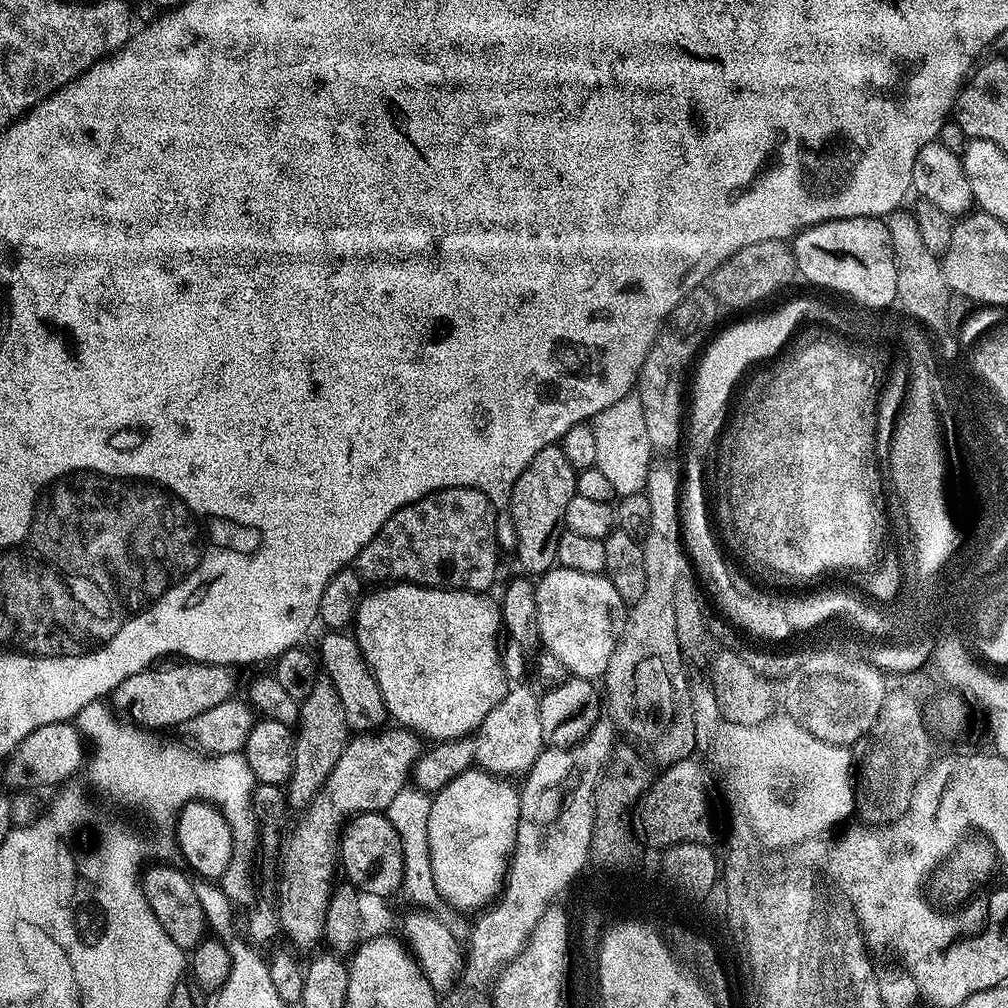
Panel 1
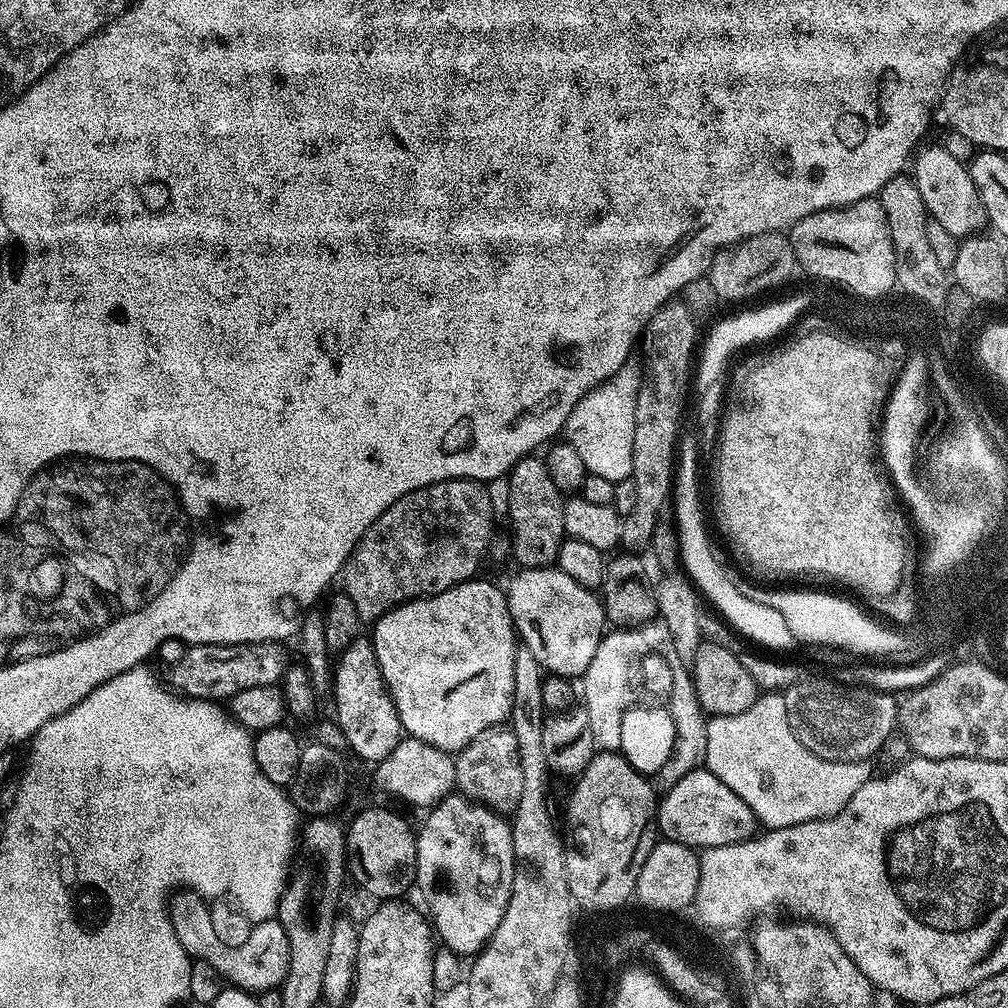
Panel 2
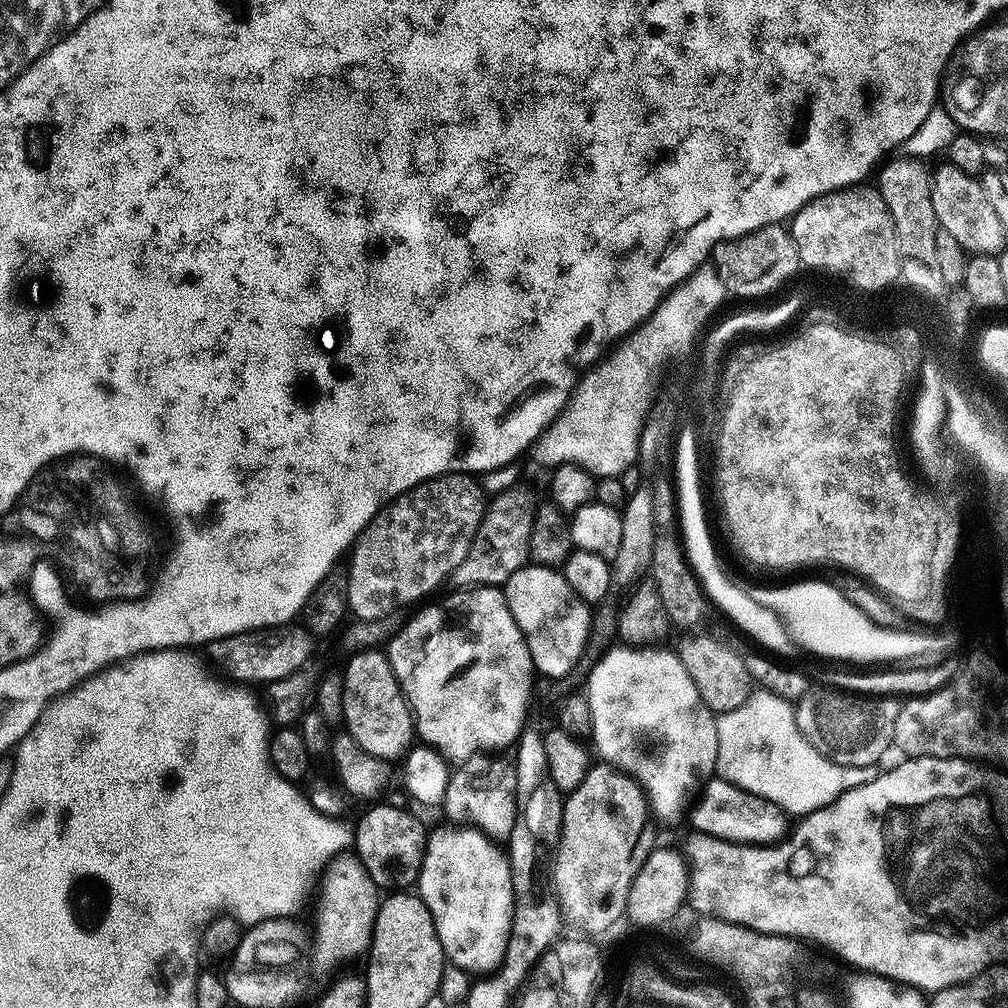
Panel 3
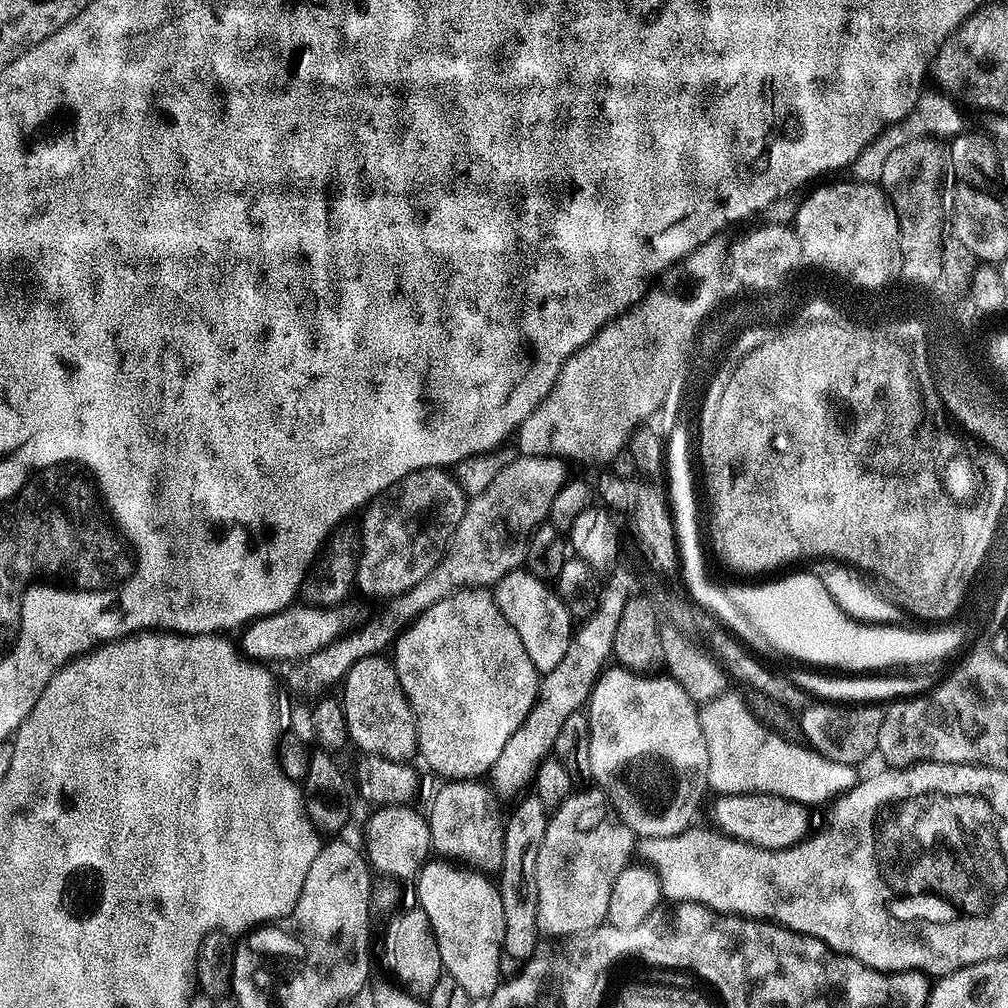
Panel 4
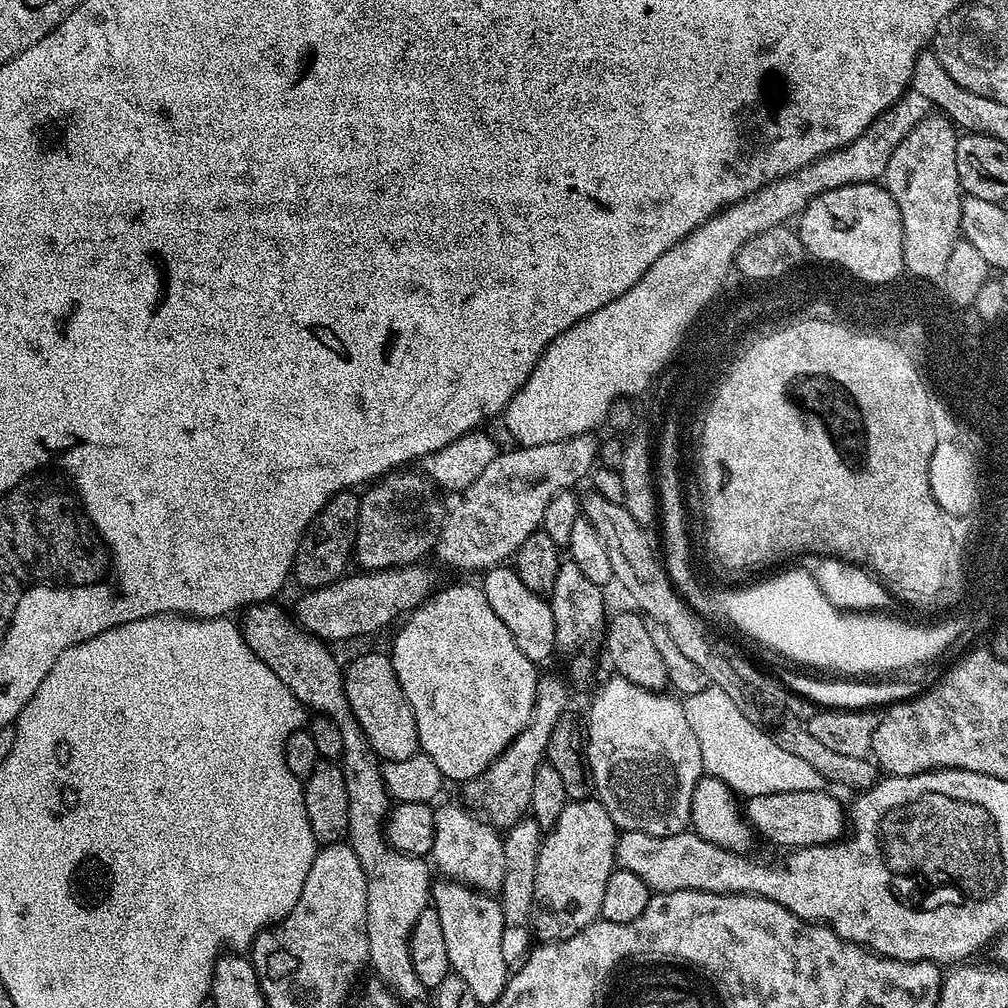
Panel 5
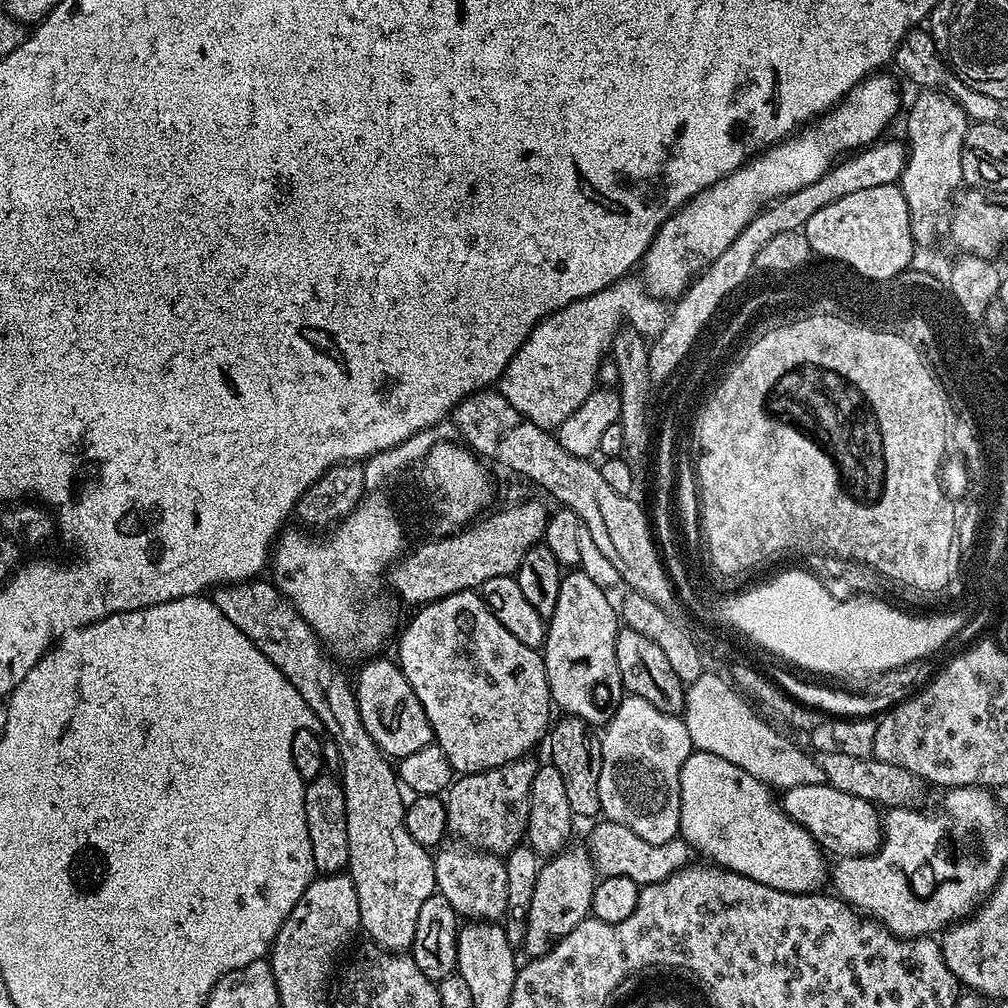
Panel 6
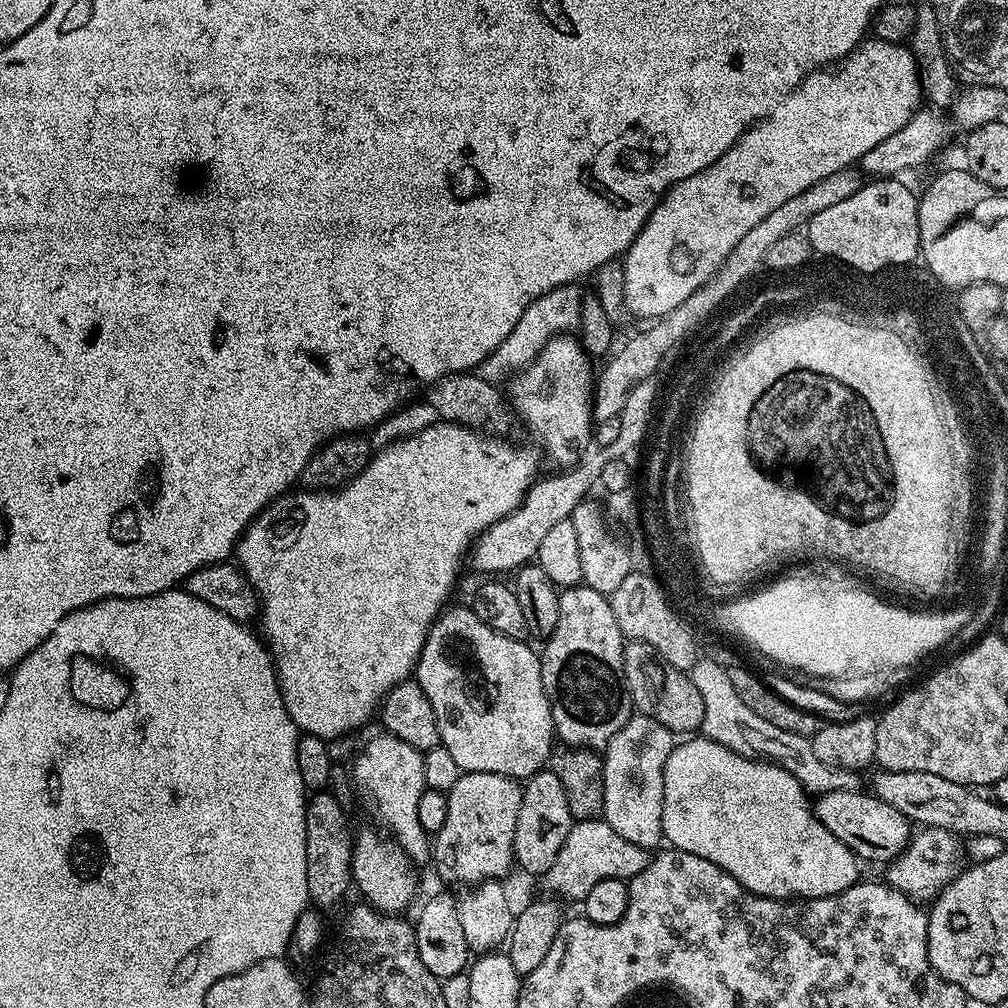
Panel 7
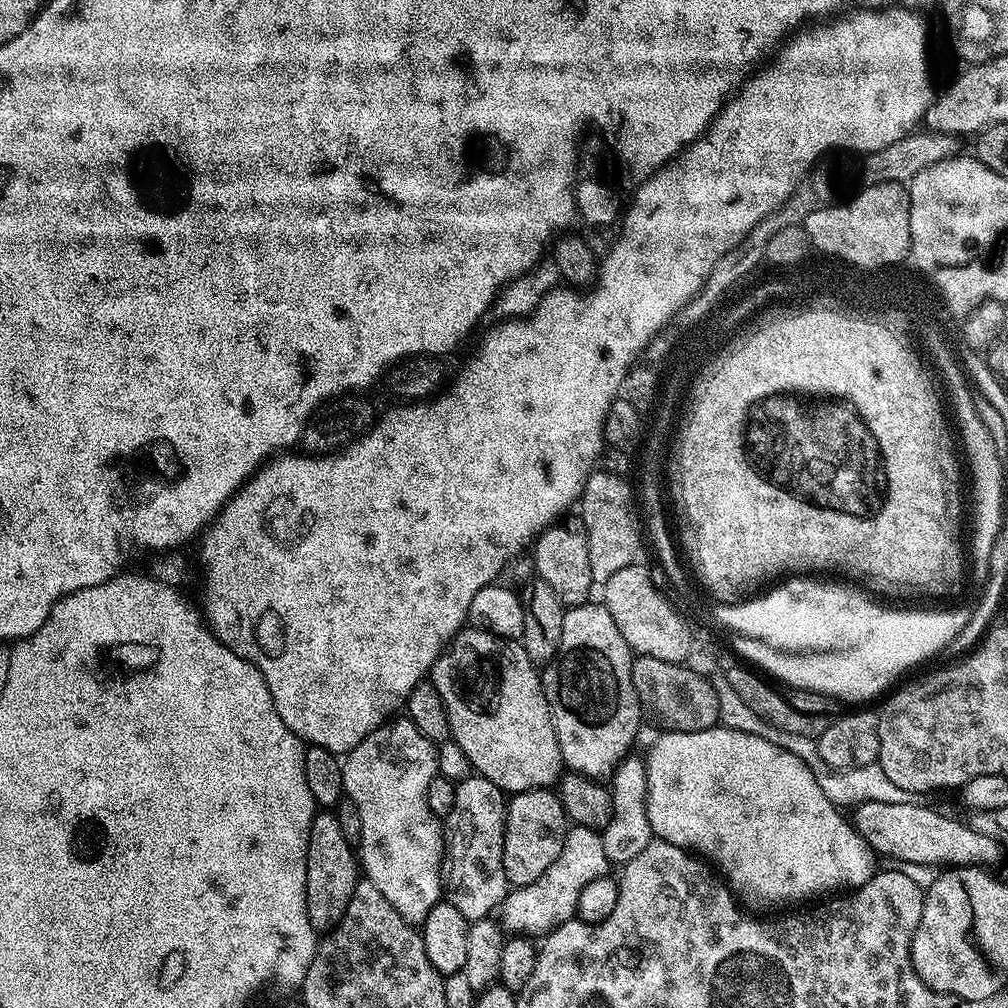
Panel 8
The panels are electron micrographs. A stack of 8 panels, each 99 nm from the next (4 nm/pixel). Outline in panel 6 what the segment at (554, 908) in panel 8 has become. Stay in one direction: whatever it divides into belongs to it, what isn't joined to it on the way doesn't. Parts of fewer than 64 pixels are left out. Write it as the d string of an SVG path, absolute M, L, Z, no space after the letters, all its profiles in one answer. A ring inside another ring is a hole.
M604 818L592 828L592 833L588 836L586 847L588 855L592 858L592 866L601 877L605 876L625 876L641 886L662 882L670 878L680 868L688 867L690 863L690 849L685 840L679 838L666 842L662 846L654 846L650 842L645 842L634 834L626 826L618 822Z

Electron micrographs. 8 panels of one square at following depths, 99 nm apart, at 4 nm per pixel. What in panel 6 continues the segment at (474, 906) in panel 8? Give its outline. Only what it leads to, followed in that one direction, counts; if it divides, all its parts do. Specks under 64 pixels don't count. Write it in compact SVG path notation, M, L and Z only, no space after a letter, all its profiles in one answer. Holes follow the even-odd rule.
M532 758L512 760L485 772L461 775L446 793L448 832L467 847L505 857L525 839L530 814L530 786L538 767Z

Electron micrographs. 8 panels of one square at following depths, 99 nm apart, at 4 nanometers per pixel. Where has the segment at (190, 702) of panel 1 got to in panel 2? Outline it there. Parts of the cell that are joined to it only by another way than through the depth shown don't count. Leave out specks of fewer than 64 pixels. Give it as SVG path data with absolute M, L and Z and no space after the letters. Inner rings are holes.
M280 642L253 644L194 644L172 668L172 684L189 700L228 702L239 691L279 685L286 667L285 645Z

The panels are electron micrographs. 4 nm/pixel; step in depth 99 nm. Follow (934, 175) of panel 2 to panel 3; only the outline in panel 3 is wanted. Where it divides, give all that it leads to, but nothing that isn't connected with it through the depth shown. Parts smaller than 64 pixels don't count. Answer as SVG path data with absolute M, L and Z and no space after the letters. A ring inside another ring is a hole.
M941 162L931 173L932 201L939 227L946 230L969 254L999 254L1005 251L1006 229L998 219L994 206L986 199L983 183L976 176L958 170L958 166Z

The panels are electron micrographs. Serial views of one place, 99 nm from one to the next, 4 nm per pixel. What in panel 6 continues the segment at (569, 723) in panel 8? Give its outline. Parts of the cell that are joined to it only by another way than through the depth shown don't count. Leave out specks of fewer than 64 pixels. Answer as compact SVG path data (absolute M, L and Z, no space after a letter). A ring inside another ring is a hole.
M565 571L560 578L558 606L554 606L554 614L547 621L542 645L553 705L559 711L561 708L564 716L576 716L590 726L607 724L626 695L618 674L618 658L614 658L618 608L608 601L608 596L584 572Z

